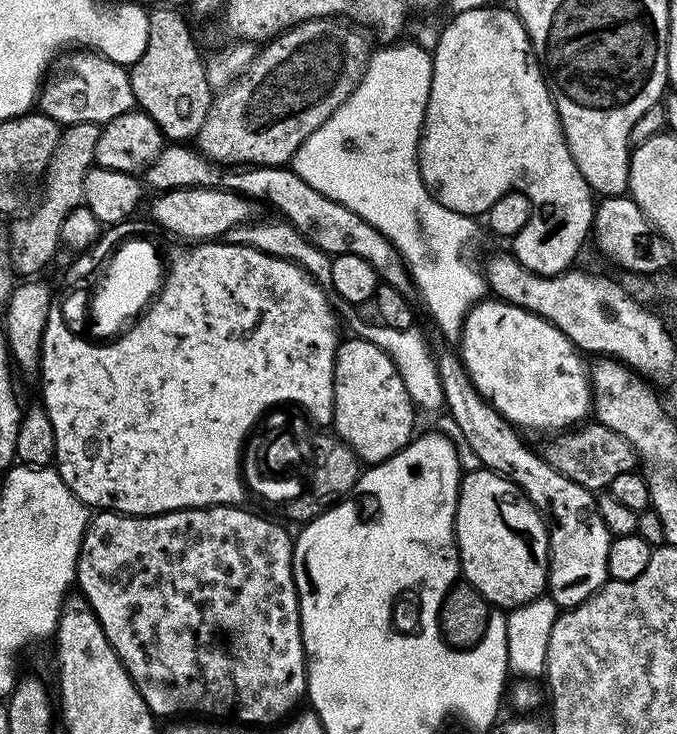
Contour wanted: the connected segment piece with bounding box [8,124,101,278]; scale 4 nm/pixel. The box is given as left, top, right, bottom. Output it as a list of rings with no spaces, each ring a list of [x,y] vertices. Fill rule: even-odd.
[[[73,124],[63,133],[56,157],[52,159],[50,179],[43,189],[42,199],[27,214],[11,221],[8,228],[8,253],[12,271],[17,277],[35,277],[35,272],[52,264],[56,248],[61,247],[60,231],[66,214],[85,203],[86,176],[96,164],[100,129],[99,124]]]

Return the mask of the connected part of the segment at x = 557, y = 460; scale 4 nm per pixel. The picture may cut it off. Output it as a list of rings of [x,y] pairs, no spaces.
[[[595,422],[588,423],[553,435],[549,439],[552,441],[542,448],[542,455],[547,464],[558,470],[558,474],[566,474],[570,482],[578,482],[578,486],[596,494],[607,490],[618,474],[637,471],[638,461],[636,451],[626,438],[622,438],[622,434],[614,434],[614,430]]]

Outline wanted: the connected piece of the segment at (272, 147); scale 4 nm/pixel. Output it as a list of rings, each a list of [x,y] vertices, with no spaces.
[[[340,18],[303,20],[273,36],[239,76],[219,89],[198,137],[199,151],[225,166],[287,165],[364,77],[374,51],[368,36]]]

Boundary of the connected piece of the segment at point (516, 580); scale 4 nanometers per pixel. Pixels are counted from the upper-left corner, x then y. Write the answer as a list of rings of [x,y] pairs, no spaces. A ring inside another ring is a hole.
[[[476,470],[480,472],[472,472],[463,477],[460,481],[460,497],[456,503],[456,546],[460,549],[460,571],[463,579],[474,586],[474,590],[478,590],[478,594],[482,594],[482,598],[489,600],[491,604],[501,610],[511,610],[522,606],[531,600],[539,600],[545,595],[548,587],[548,527],[544,525],[544,519],[540,517],[540,512],[524,497],[519,486],[514,482],[510,482],[505,476],[500,476],[496,472],[487,470]]]

